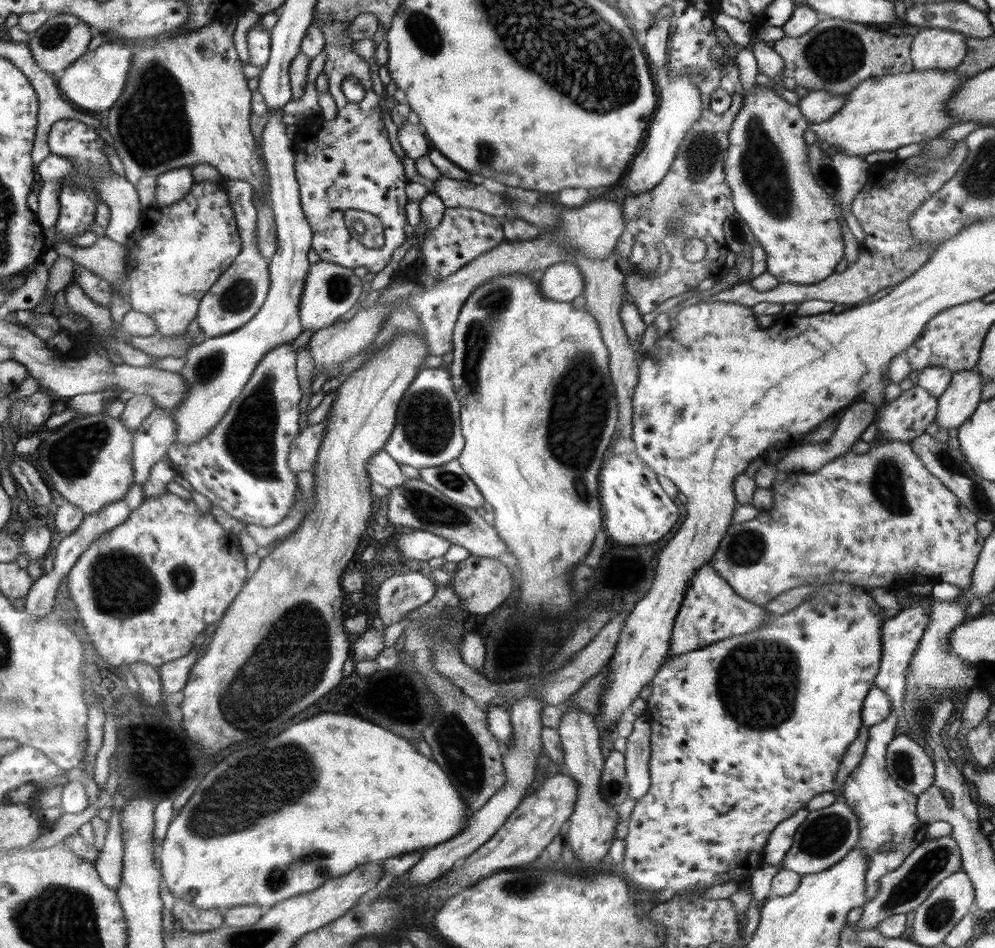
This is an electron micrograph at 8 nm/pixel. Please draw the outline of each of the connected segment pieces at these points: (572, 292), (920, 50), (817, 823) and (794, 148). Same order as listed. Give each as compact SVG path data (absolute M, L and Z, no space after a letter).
M572 262L553 264L538 274L541 293L550 300L571 302L583 294L585 280Z
M942 28L916 29L911 44L913 70L953 70L966 57L968 36Z
M833 802L809 811L798 826L790 850L781 862L781 870L792 870L802 876L828 870L846 856L859 841L858 817L847 803Z
M756 84L751 91L747 93L744 92L740 110L729 132L729 147L724 159L725 179L731 190L735 212L746 221L746 224L751 228L752 234L757 238L757 242L759 242L766 251L767 271L774 278L777 278L780 283L792 283L797 285L809 285L825 280L825 278L828 278L835 272L838 262L840 262L844 256L844 239L842 238L841 225L839 223L839 219L843 218L843 210L839 208L834 198L824 192L822 187L818 186L818 183L813 179L813 174L809 169L809 158L807 157L806 140L808 134L804 134L805 131L808 131L807 121L797 104L787 102L770 87Z

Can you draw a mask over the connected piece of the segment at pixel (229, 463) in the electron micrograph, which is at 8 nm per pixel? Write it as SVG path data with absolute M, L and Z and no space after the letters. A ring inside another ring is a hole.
M292 342L269 350L254 367L242 394L234 399L226 416L210 430L206 438L200 438L189 446L184 443L172 443L168 447L166 458L172 464L172 470L185 478L193 486L193 490L204 494L238 523L274 526L286 518L297 501L298 481L288 468L290 445L302 430L299 424L302 392L297 377L296 357Z

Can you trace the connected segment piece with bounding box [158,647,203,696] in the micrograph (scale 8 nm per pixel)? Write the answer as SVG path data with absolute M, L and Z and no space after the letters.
M203 647L194 648L186 656L176 660L165 662L158 667L158 674L162 683L162 692L164 696L174 694L186 686L188 676L191 674L191 668L197 661L199 650Z

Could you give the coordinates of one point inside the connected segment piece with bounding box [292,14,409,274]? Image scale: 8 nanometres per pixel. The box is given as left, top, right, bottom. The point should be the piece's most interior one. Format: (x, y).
(346, 165)

